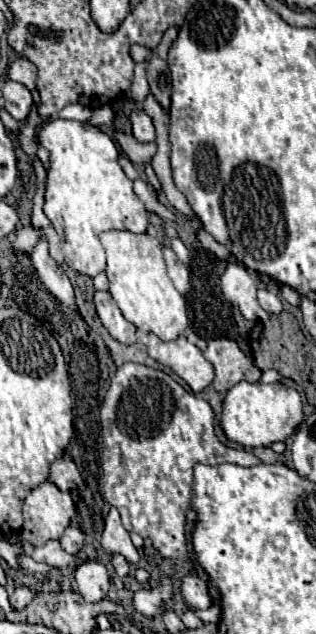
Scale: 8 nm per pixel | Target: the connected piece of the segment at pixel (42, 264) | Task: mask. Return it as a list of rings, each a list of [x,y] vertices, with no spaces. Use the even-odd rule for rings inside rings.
[[[39,237],[37,245],[33,247],[33,253],[29,257],[31,257],[33,267],[37,269],[37,275],[41,277],[45,287],[57,297],[57,301],[75,309],[71,281],[65,275],[65,271],[61,269],[61,265],[57,265],[57,261],[53,261],[53,257],[49,255],[49,243],[45,237]]]

